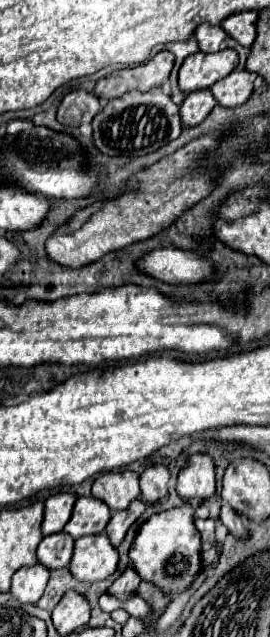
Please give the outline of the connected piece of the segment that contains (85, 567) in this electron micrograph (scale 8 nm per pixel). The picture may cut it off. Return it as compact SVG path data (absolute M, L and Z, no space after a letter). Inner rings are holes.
M105 533L81 537L75 541L69 569L79 581L103 581L117 569L117 549L107 541Z

